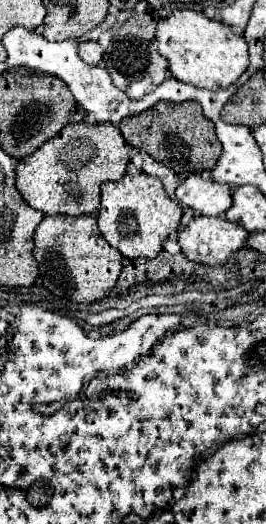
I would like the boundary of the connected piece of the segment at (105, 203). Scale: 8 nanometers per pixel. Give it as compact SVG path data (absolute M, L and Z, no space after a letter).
M126 174L118 182L106 182L102 186L102 204L98 210L98 226L106 242L122 256L148 256L154 258L164 240L178 230L182 218L182 206L172 202L158 178L150 174Z

